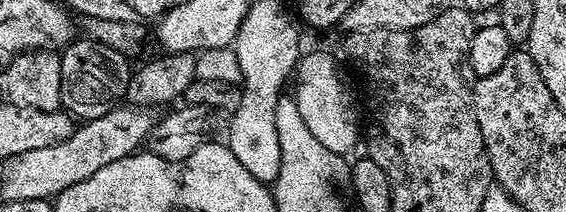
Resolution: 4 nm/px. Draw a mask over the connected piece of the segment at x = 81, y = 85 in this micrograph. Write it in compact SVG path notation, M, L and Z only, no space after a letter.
M89 39L78 40L71 40L60 53L61 108L78 119L86 113L99 113L103 117L108 115L108 111L123 104L132 65L126 62L129 61L127 54L112 51L112 47L104 47L104 43Z

